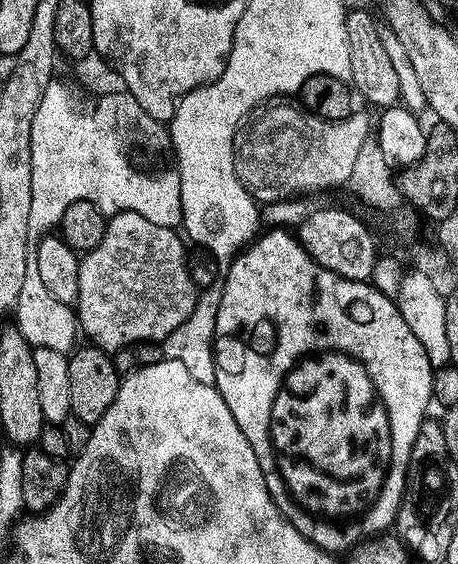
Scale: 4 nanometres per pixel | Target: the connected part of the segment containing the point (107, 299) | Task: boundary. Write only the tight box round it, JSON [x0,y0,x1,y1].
[75,214,199,352]

